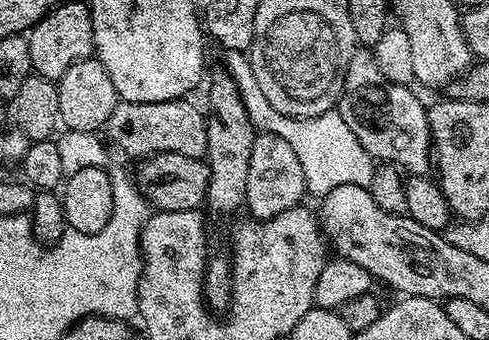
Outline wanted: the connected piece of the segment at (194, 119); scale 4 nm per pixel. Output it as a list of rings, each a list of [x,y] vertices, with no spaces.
[[[181,98],[166,102],[126,102],[114,106],[106,125],[106,133],[128,156],[147,158],[158,154],[186,154],[186,158],[205,159],[208,155],[208,120],[205,113]]]

